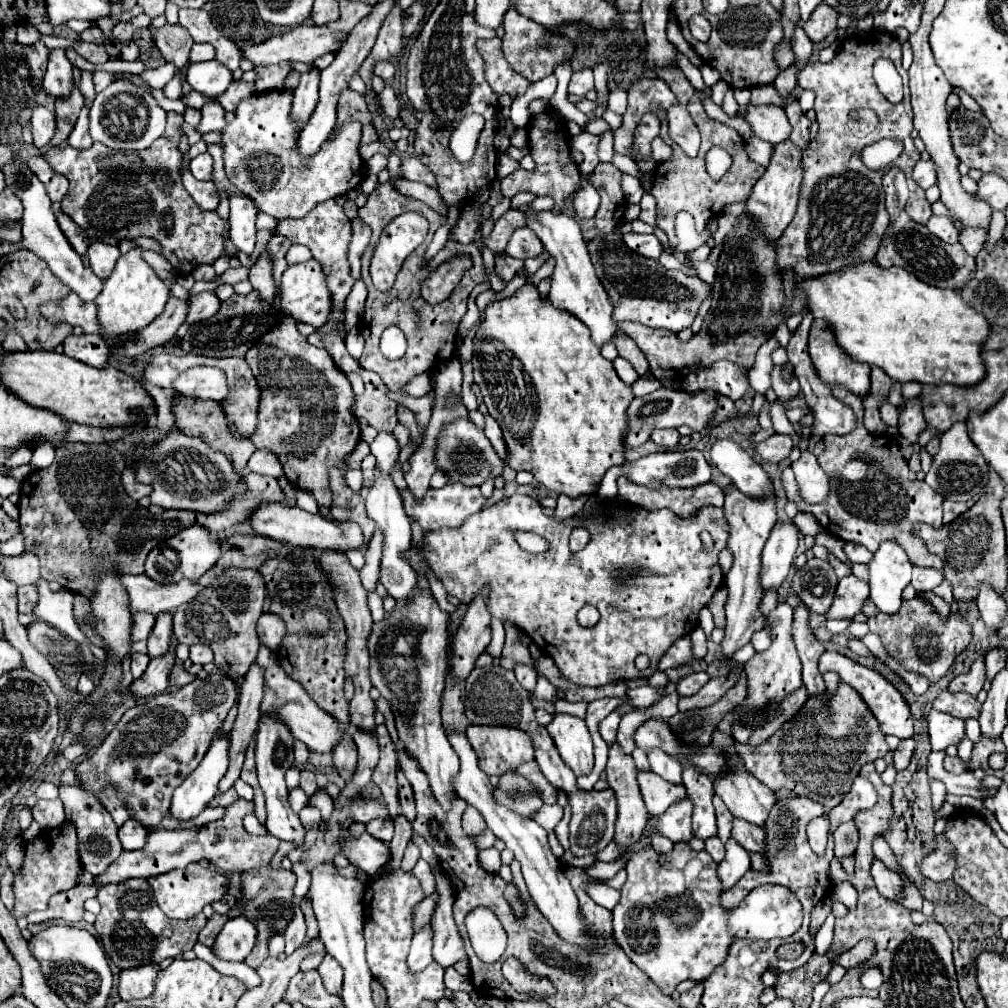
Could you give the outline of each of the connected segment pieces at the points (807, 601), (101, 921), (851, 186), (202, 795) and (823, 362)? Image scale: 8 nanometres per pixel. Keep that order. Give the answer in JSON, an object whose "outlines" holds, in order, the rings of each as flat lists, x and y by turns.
{"outlines":[[[813,558,805,568,797,570,793,576,793,590,799,600,815,614,825,614,833,604,833,594,837,590,839,578,833,568,819,558]],[[125,880,121,884,109,884,103,886,97,894,97,900,101,904,101,912,97,914,95,930,101,938,101,944,107,952,107,956,121,968,137,968,145,964,159,964,165,958,179,958,185,950,193,950,199,934,199,926,193,920,173,920,167,918,161,908,157,906,157,900,153,898,153,890,147,880]],[[875,28,869,32,857,32,853,38,845,38,831,62,809,62,797,76,797,86,801,90,815,92,819,134,817,140,803,150,803,182,797,214,775,244,777,272,785,274,791,270,795,274,793,300,783,302,781,310,767,322,763,330,767,338,773,338,775,330,785,322,785,318,805,310,805,294,797,286,803,278,831,274,861,262,875,262,877,246,881,244,881,238,889,226,889,214,885,210,881,186,883,170,869,170,861,162,861,152,865,146,883,138,903,140,905,150,895,160,895,166,905,172,911,188,907,214,917,224,927,224,931,218,931,204,925,198,925,190,911,180,913,166,919,160,919,150,913,146,911,138,913,112,909,92,905,94,903,102,891,104,879,90,875,90,871,68,877,58,893,60,903,80,907,80,907,72,901,68,901,44,895,36]],[[219,736,213,740,209,752,201,760,199,768,189,774,189,778,173,792,171,798,171,818,187,822,197,818,207,804,215,798,217,784,225,776,229,764,229,736]],[[813,322,809,332,809,354,819,378,827,384,841,384,861,398,869,392,871,368,863,362,853,362,837,342,833,342,833,330,829,322]]]}

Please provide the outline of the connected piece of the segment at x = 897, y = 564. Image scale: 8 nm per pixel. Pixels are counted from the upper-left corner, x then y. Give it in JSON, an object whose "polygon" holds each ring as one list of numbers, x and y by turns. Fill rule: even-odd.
{"polygon":[[883,542,869,560,871,600,885,614,901,608,901,592,911,582,911,564,905,550,895,542]]}

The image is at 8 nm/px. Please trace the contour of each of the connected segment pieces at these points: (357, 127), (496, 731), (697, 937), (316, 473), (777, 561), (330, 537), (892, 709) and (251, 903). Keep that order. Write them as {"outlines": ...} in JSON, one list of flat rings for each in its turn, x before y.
{"outlines":[[[267,90,265,94,253,94,239,102,237,116,221,130,221,146,225,172,231,184,243,190,261,212,285,220,301,218,319,202,335,196,345,196,357,188,367,168,359,154,361,122,335,124,333,138,321,144,317,154,303,158,297,150,297,122,291,120,293,94,287,90]],[[471,724,467,728,467,738,479,758,479,768,487,776,501,776,533,760,533,744,523,730]],[[685,842,673,844,673,850,667,852,667,854,659,854,659,852,655,852,651,846,641,848,641,850,637,850,635,854,631,854,631,858,629,858,625,870,627,870,627,882,625,882,623,888,621,888,621,900,619,900,617,906,613,908,613,936,615,936,615,942,625,950,625,954,629,956,629,960,631,960,637,968,641,968,647,976,651,976,651,980,663,990,663,994,673,994,675,988,677,988,677,984,683,982,683,980,699,980,699,982,701,982,701,980,705,980,709,974,713,974,713,970,715,970,717,966,721,966,721,962,725,962,725,958,727,958,727,954,729,954,729,946,731,946,731,942,735,942,737,938,763,938,763,940,789,938,789,936,795,934,795,932,799,930,799,926,801,926,801,918,803,918,801,904,799,904,799,900,795,898,795,894,793,894,791,890,787,890,787,888,761,886,761,888,753,890,753,892,749,894,749,898,745,898,735,910,725,910,725,908,721,908,721,894,723,894,723,890,721,890,721,880,717,878,717,868,715,868,713,858,711,858,705,850,703,850,703,852,691,850]],[[285,314,277,328,249,348,245,360,257,382,263,382,259,424,251,442,277,454,289,482,311,492,321,506,331,506,329,468,345,466,345,458,361,436,357,418,351,412,355,394,349,380,325,350,311,346,299,334,295,320]],[[793,520,775,524,763,550,763,568,761,568,763,590,779,588,781,582,787,578,789,568,795,560,797,542,799,542,799,530,793,524]],[[263,504,251,516,249,526,257,534,265,534,275,540,285,540,291,546,301,546,311,550,333,550,345,554,349,550,359,550,365,544,365,536,355,522,337,522,321,514,309,514,299,506,287,506,287,504]],[[835,650,823,652,823,656,819,660,819,670,821,670,821,674,825,674,827,670,833,670,833,672,837,672,841,676,841,680,845,684,855,688,861,694,861,698,867,702,867,706,873,710,875,718,881,724,883,734,893,734,893,736,897,736,901,740,913,736,913,716,911,716,911,710,909,710,909,704,905,702,903,694,883,674,879,674,877,670,871,670,871,668,843,656,841,652,835,652]],[[261,868,261,870,247,870,243,874,243,900,247,908,247,918,257,926,259,932,259,944,265,944,273,934,283,932,287,928,289,920,279,920,279,910,291,906,293,898,293,886,295,886,295,874,291,870,273,870,273,868]]]}

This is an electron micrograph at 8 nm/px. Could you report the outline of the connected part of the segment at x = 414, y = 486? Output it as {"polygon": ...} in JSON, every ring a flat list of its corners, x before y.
{"polygon":[[431,434,425,436,425,444,421,444,421,448,409,458,411,470,405,476,409,490,413,492,415,500,423,500,427,488,429,488,429,480,435,472,435,464,433,464,433,450,437,446,437,438,433,438]]}

